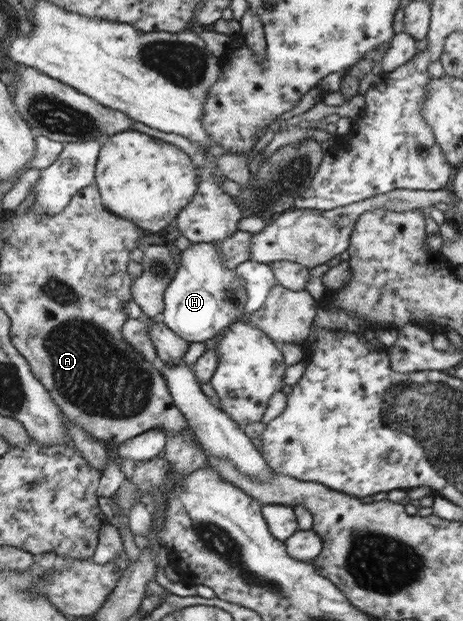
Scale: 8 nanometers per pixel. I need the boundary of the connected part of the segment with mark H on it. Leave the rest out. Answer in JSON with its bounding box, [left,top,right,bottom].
[159,242,247,344]

